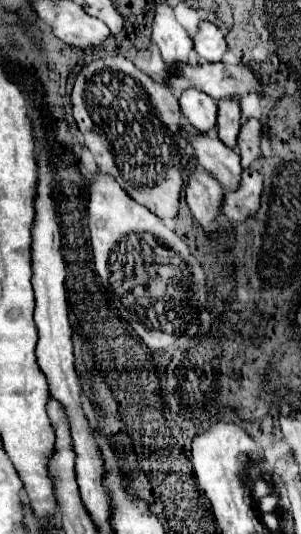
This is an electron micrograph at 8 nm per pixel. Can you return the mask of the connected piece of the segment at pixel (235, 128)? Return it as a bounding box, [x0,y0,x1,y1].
[217,101,241,149]

